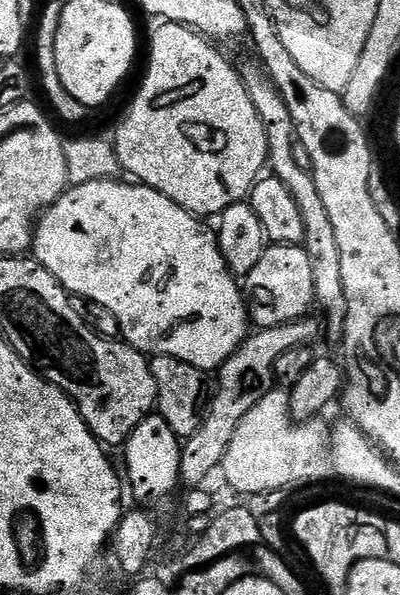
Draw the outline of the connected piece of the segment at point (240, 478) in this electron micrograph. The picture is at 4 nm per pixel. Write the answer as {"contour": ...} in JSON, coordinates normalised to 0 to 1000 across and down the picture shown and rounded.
{"contour":[[[683,652],[635,686],[605,699],[585,739],[555,778],[565,807],[605,834],[675,827],[680,822],[738,818],[738,810],[770,810],[800,803],[825,790],[825,758],[835,748],[835,729],[803,706],[740,709],[723,689],[723,657]]]}

